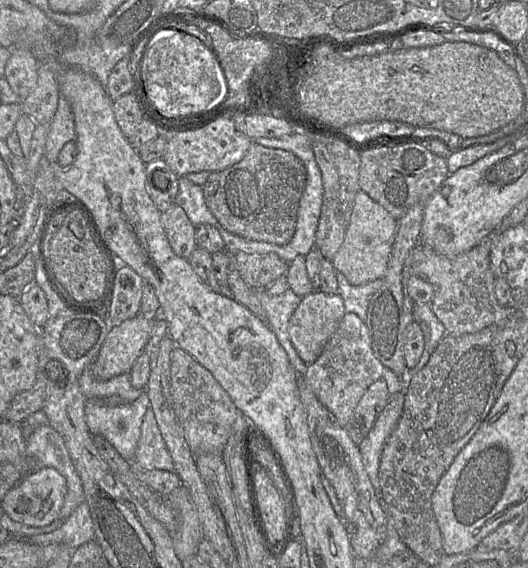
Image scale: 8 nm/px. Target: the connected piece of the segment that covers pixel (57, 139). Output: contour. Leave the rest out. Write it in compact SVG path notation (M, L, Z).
M63 94L59 96L58 108L49 124L45 156L51 163L57 163L60 151L70 141L76 140L75 120L69 102Z

